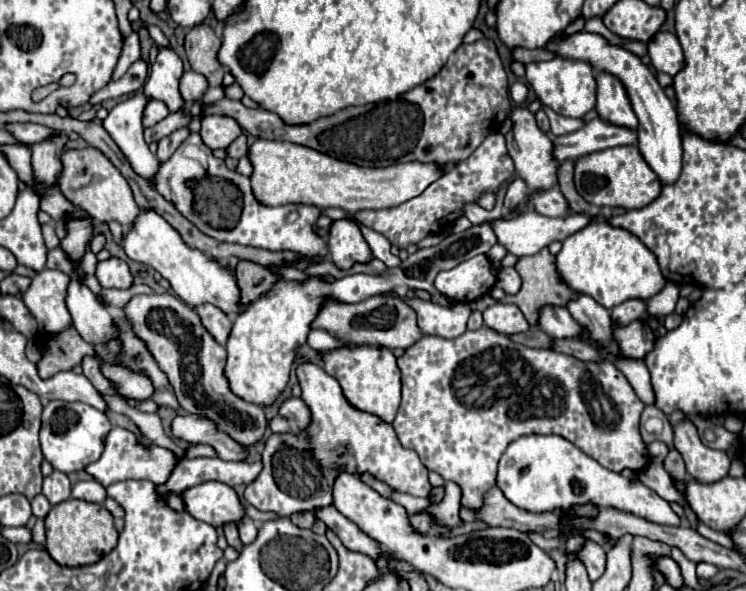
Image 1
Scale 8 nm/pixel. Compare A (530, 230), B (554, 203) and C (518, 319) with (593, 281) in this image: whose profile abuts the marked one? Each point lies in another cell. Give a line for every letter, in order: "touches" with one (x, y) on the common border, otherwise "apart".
A: touches (579, 230)
B: apart
C: apart

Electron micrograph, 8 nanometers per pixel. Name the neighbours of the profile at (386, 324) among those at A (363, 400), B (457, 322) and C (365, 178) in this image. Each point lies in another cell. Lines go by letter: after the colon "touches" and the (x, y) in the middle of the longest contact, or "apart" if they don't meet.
A: touches (369, 345)
B: touches (416, 316)
C: apart

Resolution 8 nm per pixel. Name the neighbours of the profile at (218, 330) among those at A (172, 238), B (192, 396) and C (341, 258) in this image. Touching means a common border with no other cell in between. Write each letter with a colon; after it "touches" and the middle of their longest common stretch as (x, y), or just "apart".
A: touches (216, 306)
B: touches (207, 329)
C: apart

